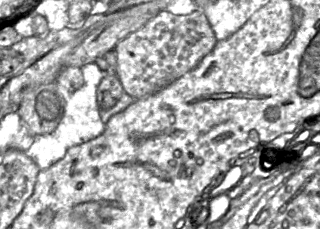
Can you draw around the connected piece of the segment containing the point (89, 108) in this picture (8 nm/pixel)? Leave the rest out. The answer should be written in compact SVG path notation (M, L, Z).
M96 62L85 64L81 70L84 77L83 86L74 92L63 91L65 108L63 117L56 129L50 134L35 136L33 144L25 151L40 170L48 169L62 159L69 148L96 138L105 129L106 123L100 117L97 101L97 87L105 73Z

